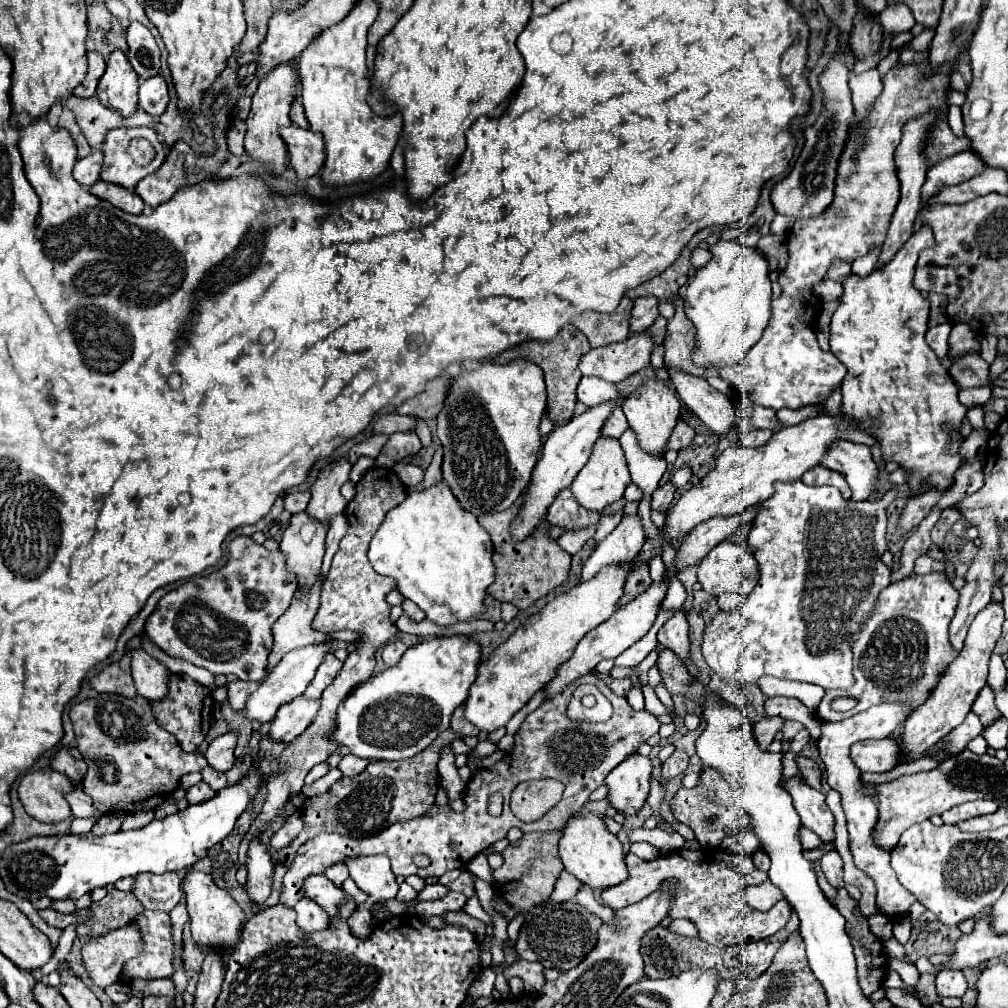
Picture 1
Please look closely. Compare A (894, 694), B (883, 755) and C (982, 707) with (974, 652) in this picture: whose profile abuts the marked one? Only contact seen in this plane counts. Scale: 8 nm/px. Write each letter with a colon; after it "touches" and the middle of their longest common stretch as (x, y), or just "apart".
A: touches (936, 684)
B: touches (900, 749)
C: touches (976, 698)

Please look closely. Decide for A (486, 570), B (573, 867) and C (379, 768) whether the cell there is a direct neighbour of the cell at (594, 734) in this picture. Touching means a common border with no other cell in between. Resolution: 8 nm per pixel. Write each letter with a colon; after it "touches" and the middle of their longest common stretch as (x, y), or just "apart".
A: apart
B: touches (569, 817)
C: touches (355, 837)

